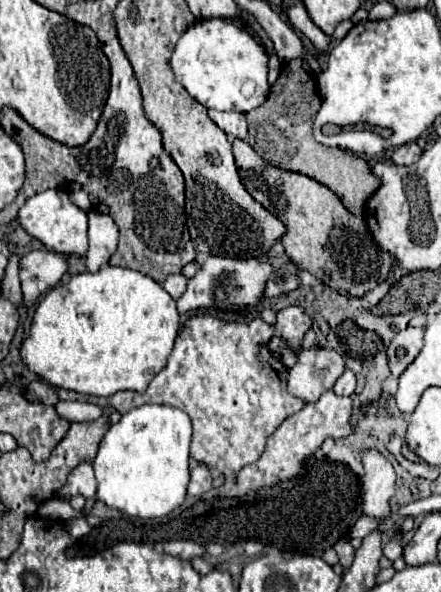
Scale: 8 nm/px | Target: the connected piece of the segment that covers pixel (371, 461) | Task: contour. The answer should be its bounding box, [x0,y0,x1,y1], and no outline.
[362,451,396,517]

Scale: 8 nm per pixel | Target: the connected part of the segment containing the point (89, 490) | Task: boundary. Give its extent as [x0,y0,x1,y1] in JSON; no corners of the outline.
[60,463,96,499]

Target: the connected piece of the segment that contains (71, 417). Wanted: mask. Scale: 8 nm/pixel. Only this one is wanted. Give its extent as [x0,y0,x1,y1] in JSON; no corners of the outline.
[56,401,102,421]

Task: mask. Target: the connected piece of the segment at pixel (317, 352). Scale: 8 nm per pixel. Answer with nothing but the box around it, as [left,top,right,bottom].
[288,349,344,403]

